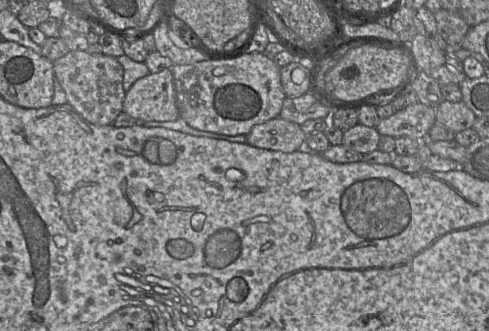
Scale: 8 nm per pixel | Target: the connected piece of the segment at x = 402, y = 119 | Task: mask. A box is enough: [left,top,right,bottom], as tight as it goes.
[376,102,436,141]

